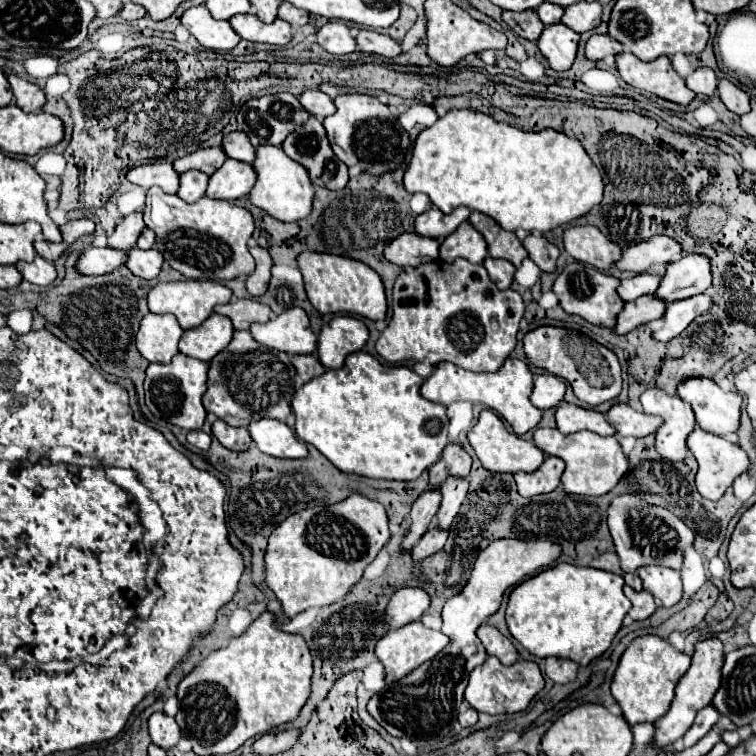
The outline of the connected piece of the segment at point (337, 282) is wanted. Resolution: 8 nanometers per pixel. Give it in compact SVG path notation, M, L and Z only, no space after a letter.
M317 251L299 253L297 263L299 263L299 271L303 273L307 297L319 313L349 313L373 321L385 319L387 299L385 299L383 281L369 265L331 253L317 253Z

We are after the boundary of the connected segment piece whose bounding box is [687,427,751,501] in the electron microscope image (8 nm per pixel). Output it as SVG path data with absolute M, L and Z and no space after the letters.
M699 427L687 437L687 447L689 447L689 451L695 455L695 459L699 463L699 471L697 471L697 477L695 477L697 491L705 499L711 499L711 501L721 499L723 493L733 485L733 481L739 475L747 473L749 467L751 467L751 461L749 461L747 453L739 445L729 443L725 437L719 437L719 435L713 435L713 433L705 433Z

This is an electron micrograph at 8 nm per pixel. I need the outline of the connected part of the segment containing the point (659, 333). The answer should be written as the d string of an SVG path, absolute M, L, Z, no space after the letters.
M709 291L695 295L693 299L681 299L681 303L669 303L663 315L663 325L653 331L653 337L659 341L669 341L677 337L695 317L707 313L713 307L713 297Z

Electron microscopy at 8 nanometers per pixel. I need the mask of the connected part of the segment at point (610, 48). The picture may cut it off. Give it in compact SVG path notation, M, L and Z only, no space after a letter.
M591 35L589 41L585 43L585 55L591 61L599 61L607 55L617 55L621 51L623 51L623 45L609 35Z

